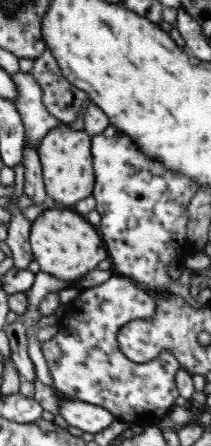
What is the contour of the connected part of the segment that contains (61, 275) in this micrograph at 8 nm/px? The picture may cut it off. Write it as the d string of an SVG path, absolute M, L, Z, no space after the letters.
M60 206L44 210L32 222L29 243L34 260L39 263L42 272L52 275L62 281L79 281L98 267L100 261L108 257L108 251L102 243L98 229L94 229L84 215L74 212L70 208Z

